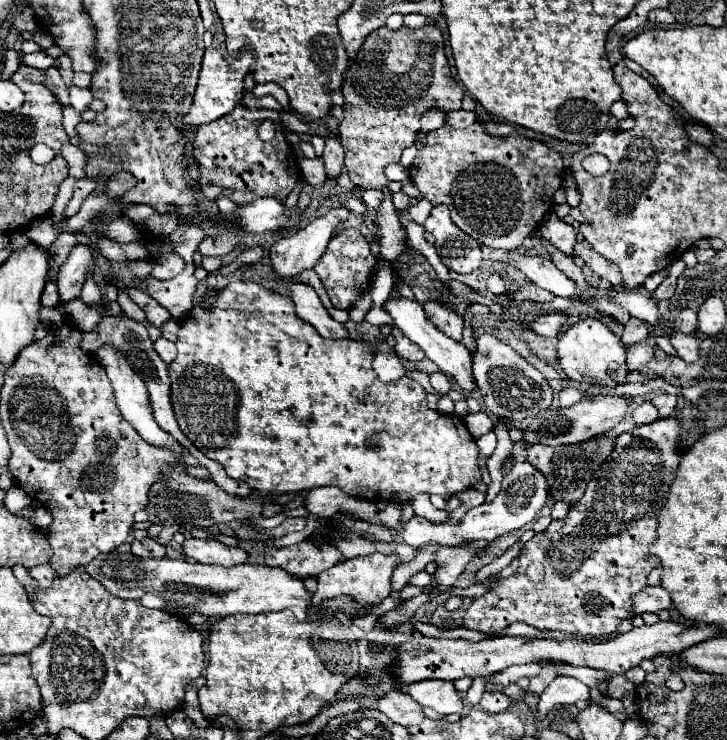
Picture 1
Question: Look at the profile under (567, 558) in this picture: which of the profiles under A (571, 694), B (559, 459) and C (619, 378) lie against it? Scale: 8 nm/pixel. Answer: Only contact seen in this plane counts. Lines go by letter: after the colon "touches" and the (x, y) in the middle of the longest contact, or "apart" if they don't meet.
A: apart
B: touches (595, 472)
C: apart

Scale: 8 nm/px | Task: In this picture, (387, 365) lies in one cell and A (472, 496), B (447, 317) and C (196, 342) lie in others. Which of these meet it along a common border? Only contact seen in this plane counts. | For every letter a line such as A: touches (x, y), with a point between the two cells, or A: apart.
A: apart
B: apart
C: touches (377, 375)

